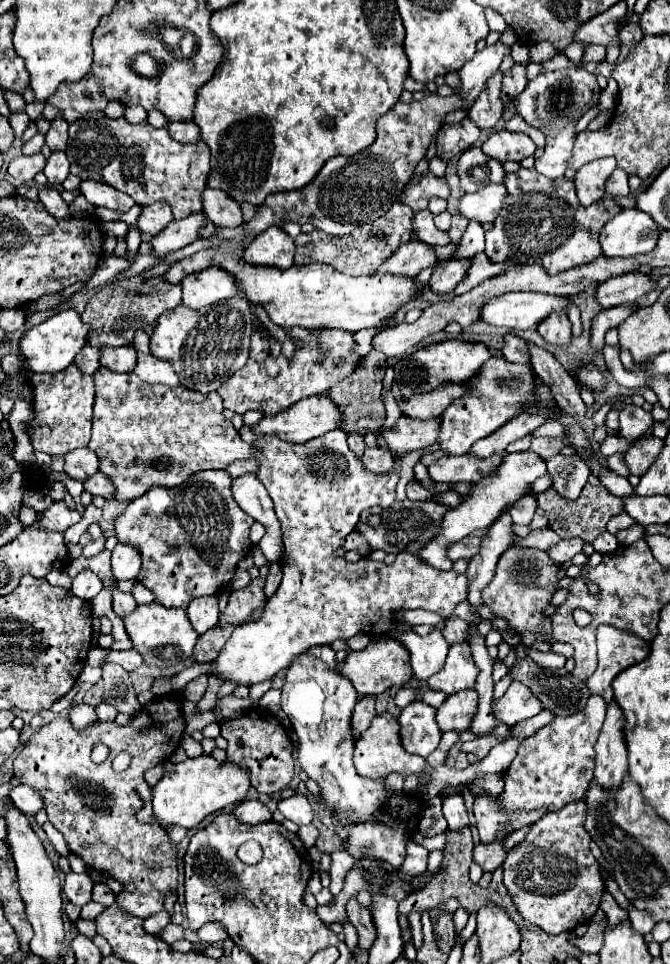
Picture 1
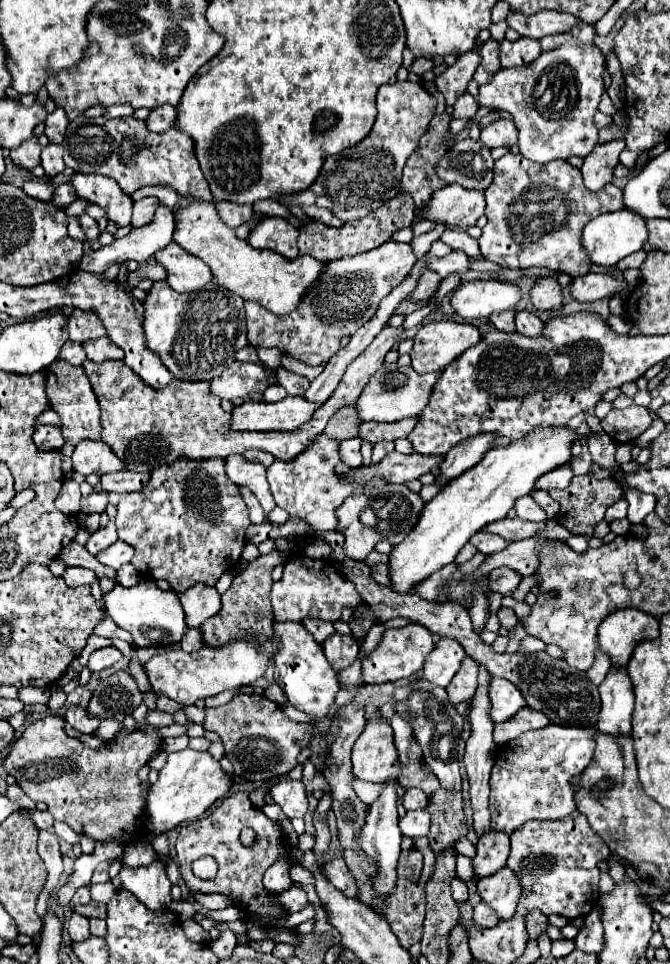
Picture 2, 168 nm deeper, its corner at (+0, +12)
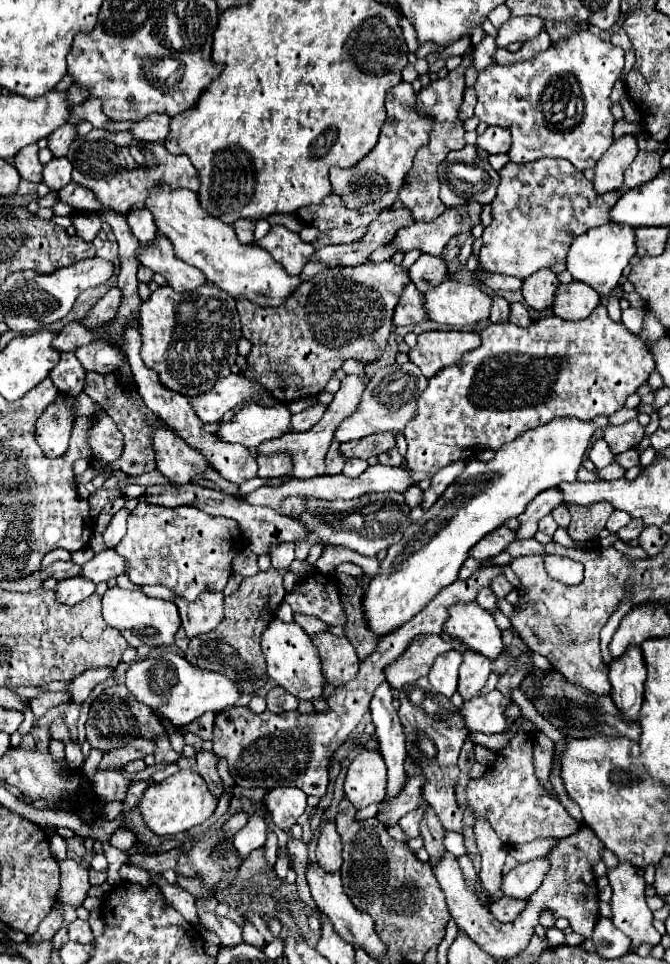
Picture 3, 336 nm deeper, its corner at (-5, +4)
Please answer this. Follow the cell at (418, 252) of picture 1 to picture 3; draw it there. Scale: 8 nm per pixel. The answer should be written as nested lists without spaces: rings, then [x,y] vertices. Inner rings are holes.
[[[388,259],[382,263],[368,261],[356,267],[324,269],[306,283],[302,283],[292,293],[292,299],[288,299],[284,305],[276,309],[264,309],[240,297],[236,301],[236,309],[242,321],[242,335],[252,343],[252,351],[246,357],[252,371],[244,375],[258,381],[280,403],[290,403],[294,399],[320,393],[324,385],[330,381],[332,371],[340,369],[346,359],[352,357],[362,363],[372,363],[382,355],[384,345],[390,337],[394,307],[408,283],[408,271],[402,265]]]

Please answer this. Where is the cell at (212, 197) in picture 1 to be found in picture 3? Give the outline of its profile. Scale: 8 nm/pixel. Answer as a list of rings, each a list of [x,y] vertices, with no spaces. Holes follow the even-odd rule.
[[[240,219],[234,223],[234,231],[236,231],[240,243],[254,243],[254,221]]]

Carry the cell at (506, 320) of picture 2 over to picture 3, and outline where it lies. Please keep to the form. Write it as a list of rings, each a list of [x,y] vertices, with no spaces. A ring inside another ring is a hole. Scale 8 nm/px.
[[[494,297],[490,321],[492,323],[506,323],[506,321],[510,321],[510,303],[504,297]]]

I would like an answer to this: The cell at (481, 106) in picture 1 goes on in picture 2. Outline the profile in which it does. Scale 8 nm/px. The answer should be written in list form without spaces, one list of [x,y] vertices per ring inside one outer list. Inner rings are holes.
[[[489,39],[477,49],[477,53],[481,55],[481,63],[479,63],[473,79],[477,83],[485,83],[487,79],[491,79],[491,75],[495,75],[497,69],[501,69],[501,65],[499,65],[499,43]]]

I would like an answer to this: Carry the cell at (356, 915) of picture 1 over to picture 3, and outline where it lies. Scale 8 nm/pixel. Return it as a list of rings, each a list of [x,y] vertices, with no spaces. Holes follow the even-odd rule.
[[[326,823],[322,827],[318,847],[316,847],[316,857],[318,857],[318,865],[324,871],[340,871],[340,867],[342,867],[342,843],[340,843],[340,835],[336,833],[334,823]]]

